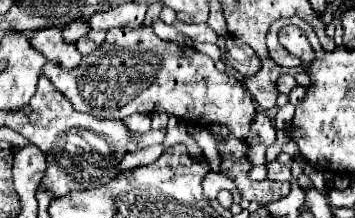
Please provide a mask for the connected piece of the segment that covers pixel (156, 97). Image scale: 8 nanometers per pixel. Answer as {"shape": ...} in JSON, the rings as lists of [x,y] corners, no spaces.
{"shape":[[[156,35],[150,37],[148,41],[144,39],[142,47],[136,49],[128,49],[128,47],[98,47],[96,51],[92,51],[92,55],[86,55],[80,63],[80,67],[74,69],[64,69],[60,67],[60,63],[52,63],[48,61],[42,71],[40,77],[48,77],[48,81],[56,87],[56,91],[60,91],[76,111],[80,113],[88,113],[94,115],[98,119],[126,119],[132,113],[160,113],[166,111],[168,115],[174,115],[182,121],[188,121],[190,125],[196,127],[206,127],[212,123],[220,123],[226,125],[234,137],[238,139],[246,139],[248,131],[250,131],[250,121],[254,117],[254,101],[248,95],[244,83],[234,76],[227,73],[218,73],[218,69],[214,67],[214,61],[196,51],[194,47],[180,47],[172,41],[162,41]]]}

